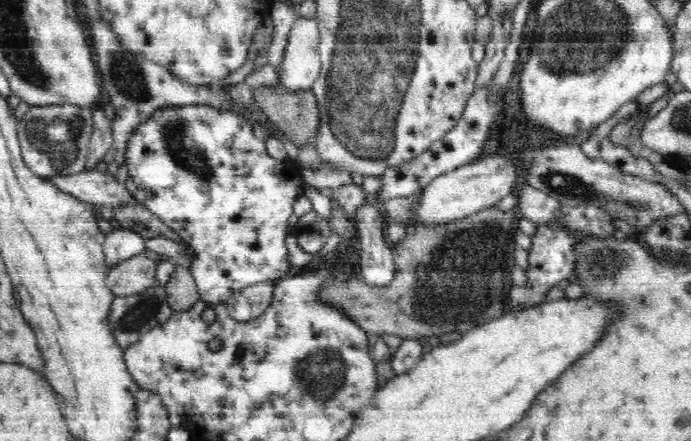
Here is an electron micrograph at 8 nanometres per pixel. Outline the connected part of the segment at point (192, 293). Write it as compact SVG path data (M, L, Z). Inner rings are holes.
M187 264L177 265L164 288L166 302L173 312L182 312L201 300L193 273Z

